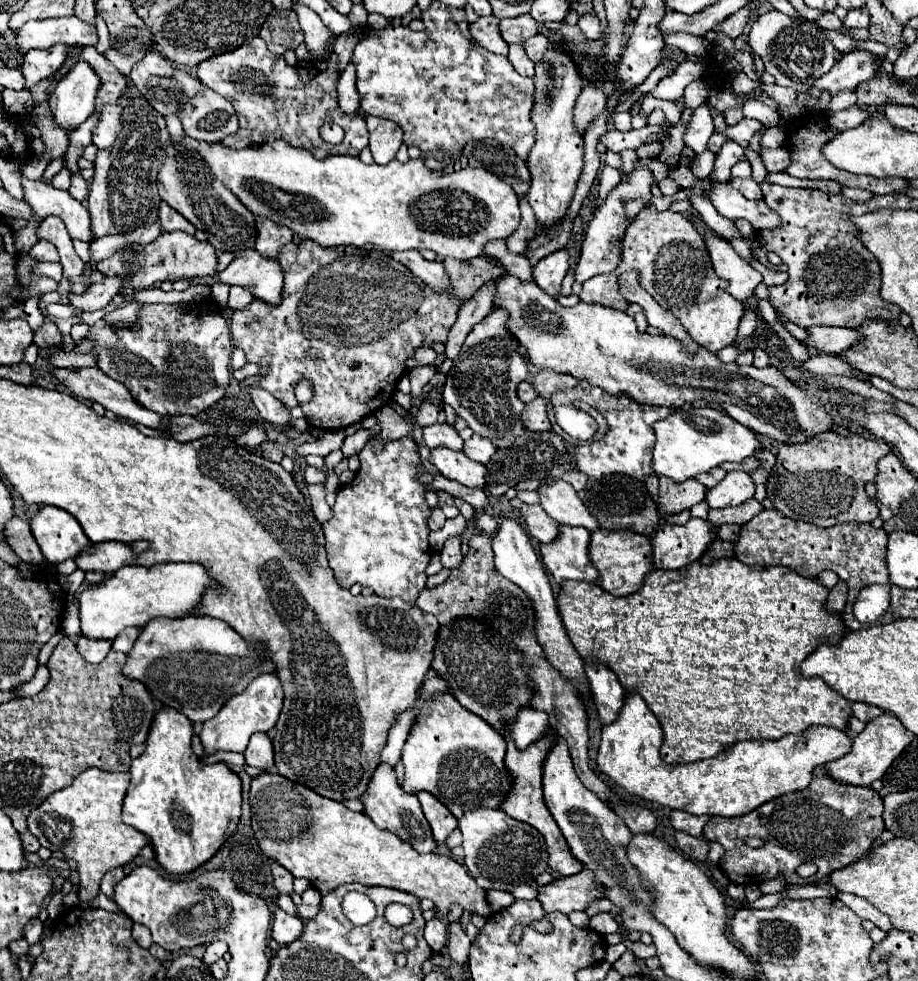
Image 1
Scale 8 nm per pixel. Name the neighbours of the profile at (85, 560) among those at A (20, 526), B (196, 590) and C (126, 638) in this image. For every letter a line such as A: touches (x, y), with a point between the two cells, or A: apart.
A: apart
B: touches (119, 568)
C: apart

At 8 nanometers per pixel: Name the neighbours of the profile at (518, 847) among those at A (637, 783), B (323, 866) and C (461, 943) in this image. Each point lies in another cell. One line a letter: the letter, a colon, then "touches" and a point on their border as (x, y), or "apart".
A: apart
B: touches (472, 876)
C: apart

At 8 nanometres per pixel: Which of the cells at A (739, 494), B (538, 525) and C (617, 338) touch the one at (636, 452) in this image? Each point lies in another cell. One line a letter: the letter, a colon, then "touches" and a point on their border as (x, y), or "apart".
A: apart
B: apart
C: touches (631, 398)

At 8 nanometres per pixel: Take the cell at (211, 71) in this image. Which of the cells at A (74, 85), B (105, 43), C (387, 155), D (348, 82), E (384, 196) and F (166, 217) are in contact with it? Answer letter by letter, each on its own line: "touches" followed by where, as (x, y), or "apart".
A: apart
B: apart
C: touches (367, 131)
D: touches (337, 100)
E: touches (292, 146)
F: apart

